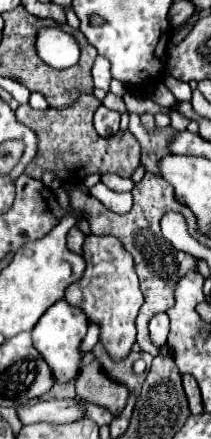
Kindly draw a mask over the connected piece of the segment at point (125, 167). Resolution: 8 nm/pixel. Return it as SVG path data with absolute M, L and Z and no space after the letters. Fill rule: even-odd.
M80 95L76 103L66 109L44 109L36 111L30 105L20 105L16 117L20 123L30 127L38 135L38 155L26 167L26 175L32 179L42 179L42 173L50 171L64 183L82 183L84 177L98 173L116 173L120 177L130 177L140 165L140 145L130 131L118 131L112 137L100 137L92 125L92 113L98 109L100 101L94 95Z

